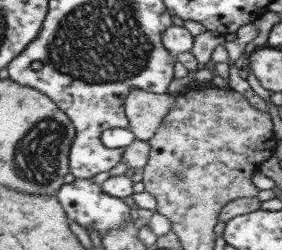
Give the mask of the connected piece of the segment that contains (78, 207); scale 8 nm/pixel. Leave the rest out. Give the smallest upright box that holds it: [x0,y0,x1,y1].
[55,178,130,233]

